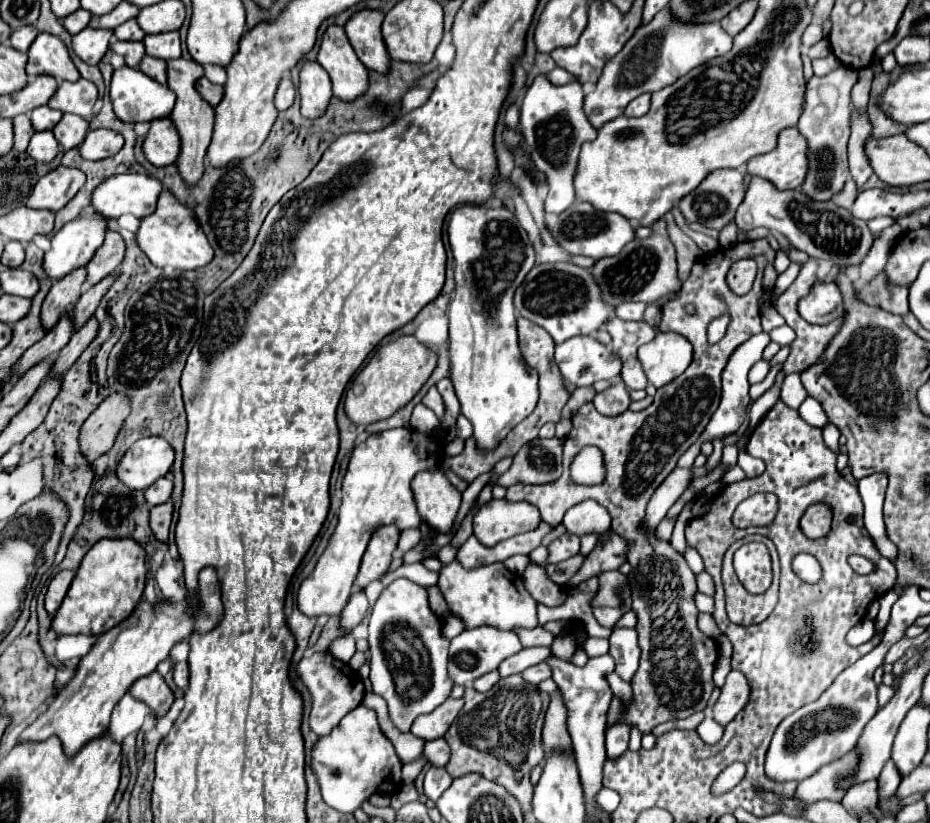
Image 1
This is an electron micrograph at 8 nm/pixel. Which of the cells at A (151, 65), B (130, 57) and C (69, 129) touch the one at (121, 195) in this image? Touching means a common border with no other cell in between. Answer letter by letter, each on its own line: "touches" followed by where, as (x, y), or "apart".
A: apart
B: apart
C: apart

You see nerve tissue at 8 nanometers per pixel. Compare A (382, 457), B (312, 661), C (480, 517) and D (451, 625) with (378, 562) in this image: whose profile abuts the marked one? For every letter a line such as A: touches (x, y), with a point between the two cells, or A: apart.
A: touches (368, 544)
B: apart
C: apart
D: apart

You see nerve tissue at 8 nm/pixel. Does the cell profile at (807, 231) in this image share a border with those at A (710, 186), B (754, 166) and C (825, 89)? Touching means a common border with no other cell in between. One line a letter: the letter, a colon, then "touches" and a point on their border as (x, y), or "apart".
A: touches (739, 205)
B: touches (773, 185)
C: touches (812, 198)

